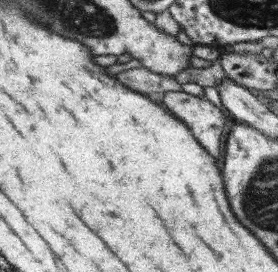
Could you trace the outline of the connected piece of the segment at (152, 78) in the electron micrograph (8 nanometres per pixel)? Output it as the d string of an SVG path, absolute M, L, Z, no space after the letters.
M138 66L130 70L124 70L114 75L114 80L122 86L128 86L128 90L136 90L138 94L159 96L165 92L181 91L181 85L173 76L150 72L148 68Z

